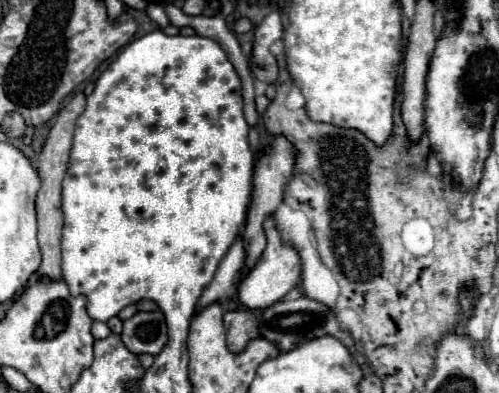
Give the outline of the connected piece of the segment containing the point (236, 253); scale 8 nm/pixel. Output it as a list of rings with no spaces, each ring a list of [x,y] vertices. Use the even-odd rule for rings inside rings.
[[[238,237],[234,241],[234,245],[230,247],[230,251],[224,255],[222,263],[218,265],[218,271],[212,279],[212,283],[206,287],[206,291],[202,293],[202,299],[198,303],[198,309],[214,303],[214,301],[222,301],[228,303],[234,295],[236,295],[236,283],[240,279],[242,273],[242,263],[244,263],[244,243]]]

